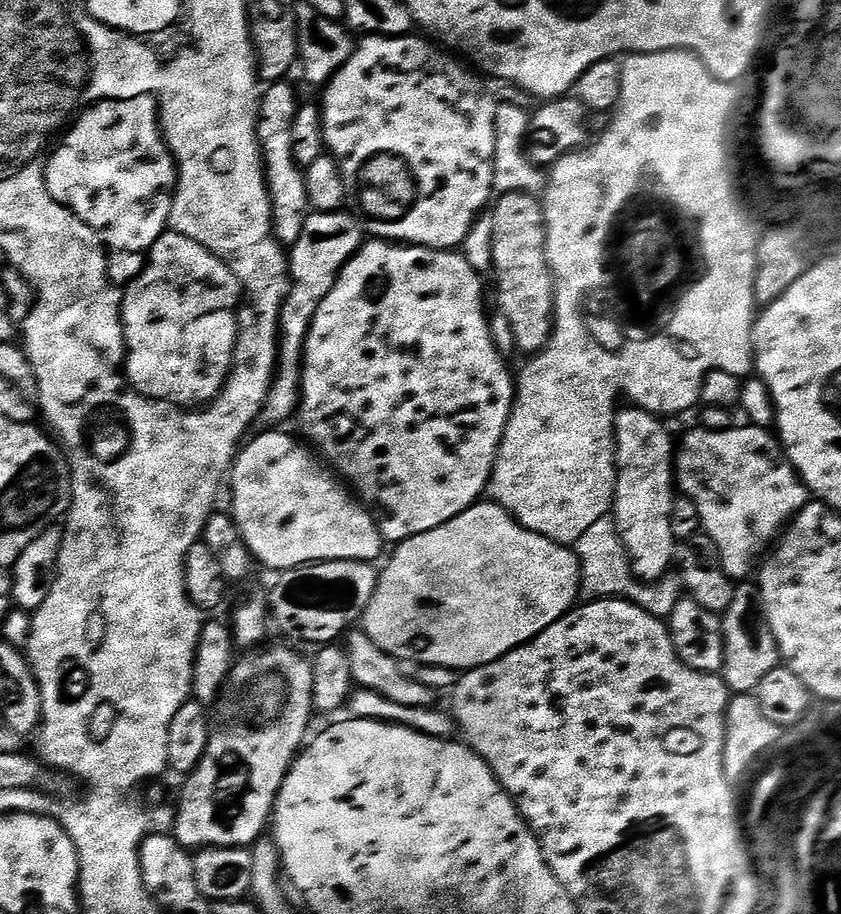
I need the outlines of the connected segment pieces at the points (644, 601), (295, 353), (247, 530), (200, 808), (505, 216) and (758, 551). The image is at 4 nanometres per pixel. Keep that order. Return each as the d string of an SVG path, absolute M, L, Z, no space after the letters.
M611 515L603 516L594 522L574 545L574 551L580 560L581 593L585 599L624 597L646 609L652 616L664 620L671 617L674 606L682 598L682 588L675 577L667 576L659 581L643 582L635 576L631 561L617 534L616 521Z
M313 211L306 218L306 226L302 226L302 238L290 246L288 258L288 274L290 283L288 296L284 299L284 305L280 308L280 338L278 341L278 371L273 379L272 388L268 392L268 398L264 408L260 412L259 423L264 426L280 426L283 420L288 420L297 415L300 394L302 391L302 369L304 366L304 344L308 340L308 331L314 322L314 314L318 314L318 306L334 290L334 282L340 277L340 271L348 265L348 260L360 245L365 243L366 233L360 227L359 220L351 211L339 212Z
M264 430L261 436L253 435L241 447L230 473L230 514L240 527L242 538L253 557L275 570L300 568L303 564L320 564L323 560L376 562L380 551L386 547L386 541L380 535L380 526L375 516L321 463L311 447L303 448L294 437L280 431L284 430Z
M268 648L252 650L244 657L233 663L232 671L228 673L228 680L224 684L224 691L220 693L220 699L214 708L214 719L211 721L210 742L206 746L206 754L202 762L187 777L184 784L184 793L180 796L180 809L176 812L176 829L174 835L176 841L183 848L189 850L203 850L206 848L248 848L265 835L270 821L274 815L276 799L280 793L282 782L286 774L292 769L292 762L298 753L305 747L304 735L308 732L308 723L314 717L312 695L314 694L314 674L312 673L312 660L309 657L299 656L292 648Z
M506 192L499 199L490 208L494 222L492 272L496 276L496 304L500 307L497 309L499 315L510 318L517 349L535 354L544 351L552 336L556 311L556 281L546 258L544 205L531 192Z
M693 427L693 432L681 440L679 437L674 452L676 487L698 506L703 535L716 543L720 564L733 582L751 577L748 575L752 567L754 572L758 561L769 551L768 543L772 539L773 543L781 529L810 503L808 487L782 451L779 439L769 429L743 427L721 432Z

